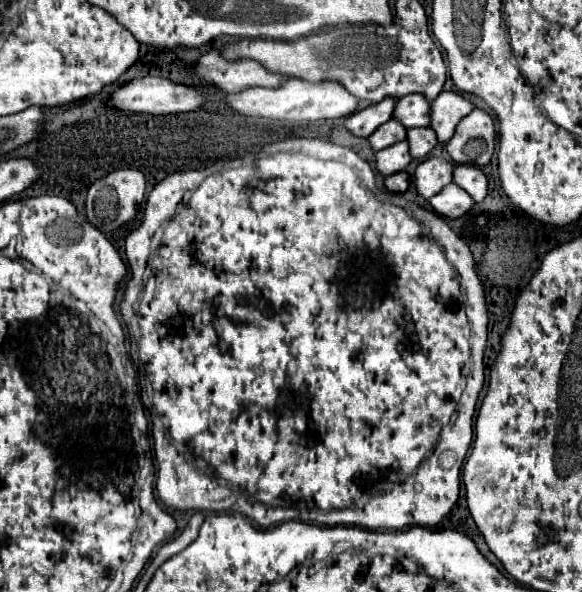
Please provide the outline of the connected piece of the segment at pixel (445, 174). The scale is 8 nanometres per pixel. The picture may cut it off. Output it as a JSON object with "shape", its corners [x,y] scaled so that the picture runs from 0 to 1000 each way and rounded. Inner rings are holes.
{"shape":[[[732,267],[711,291],[711,314],[725,334],[749,331],[766,311],[777,307],[780,280],[763,267]]]}

